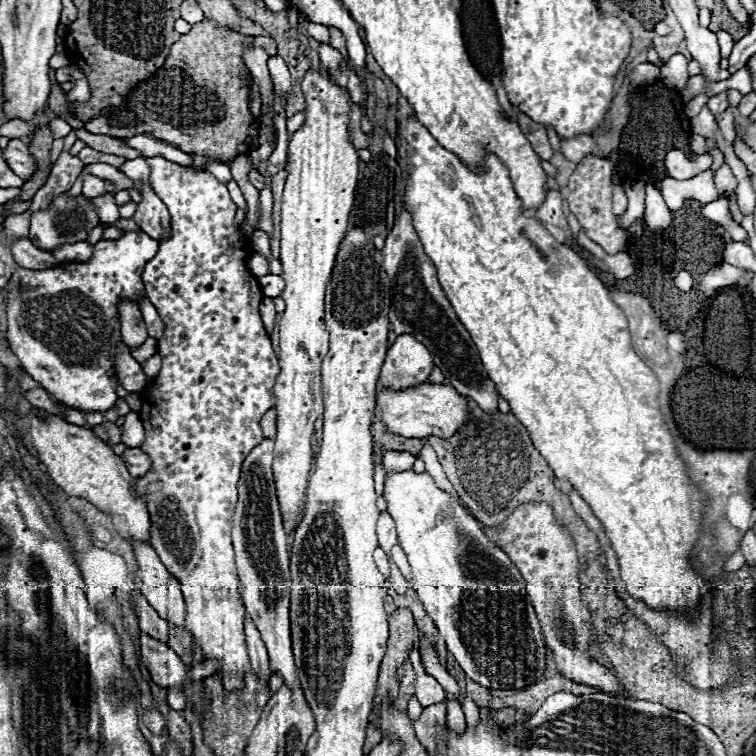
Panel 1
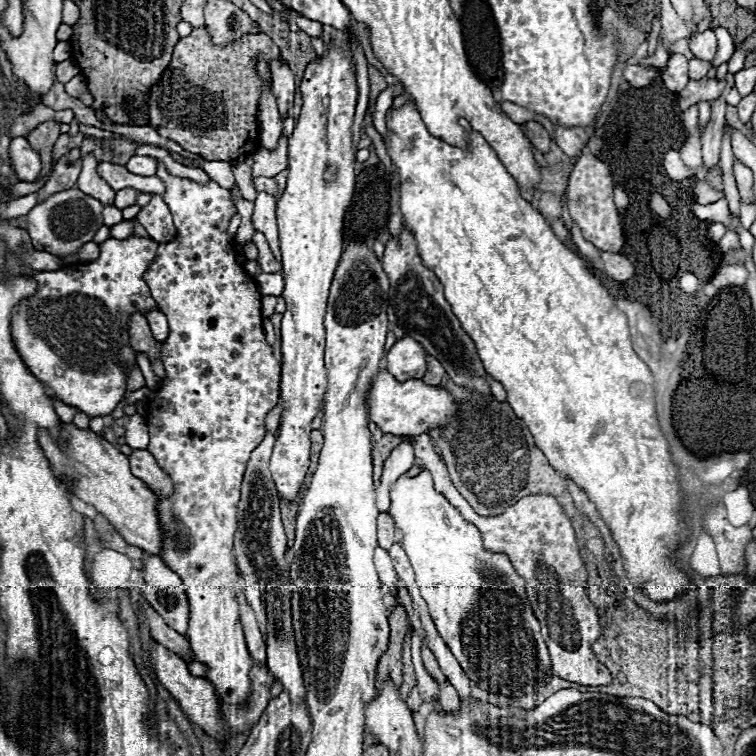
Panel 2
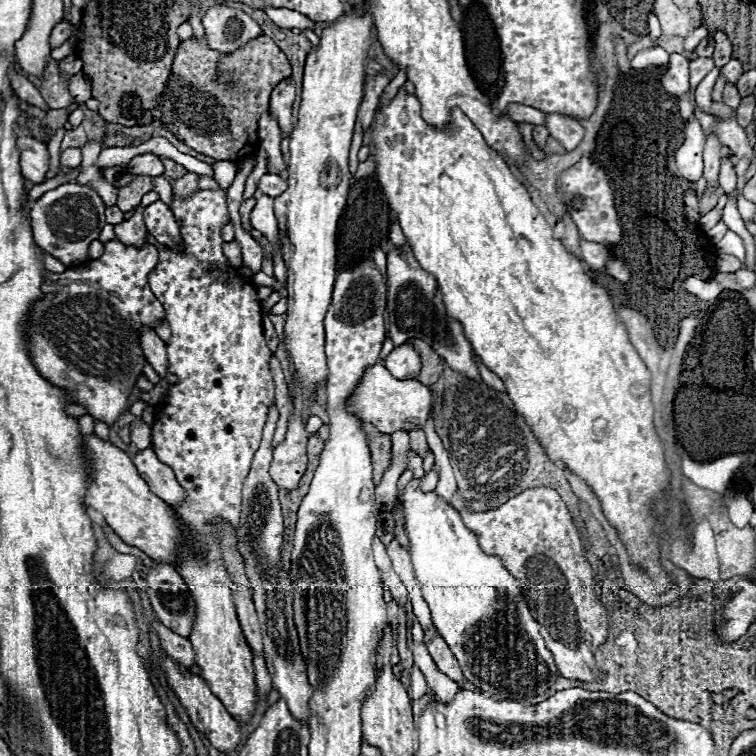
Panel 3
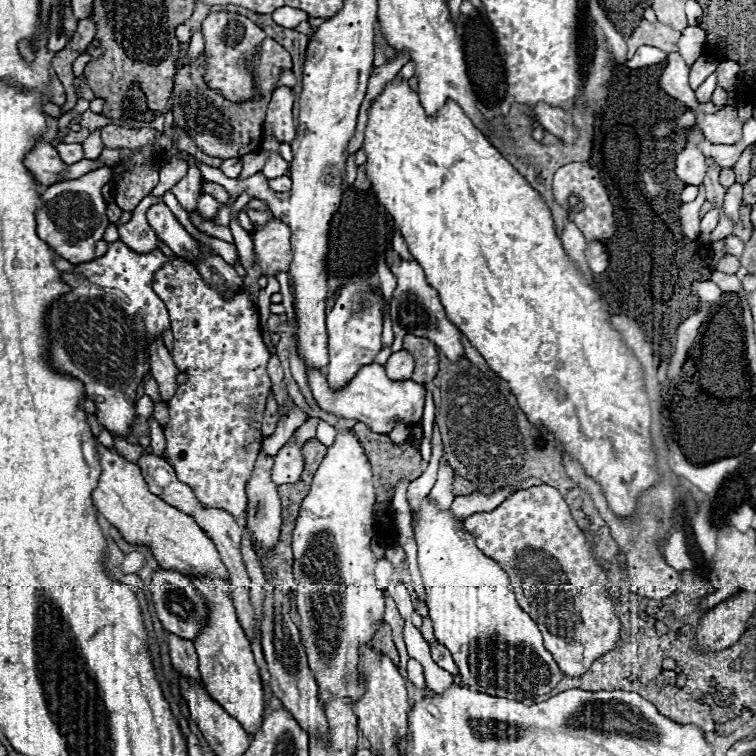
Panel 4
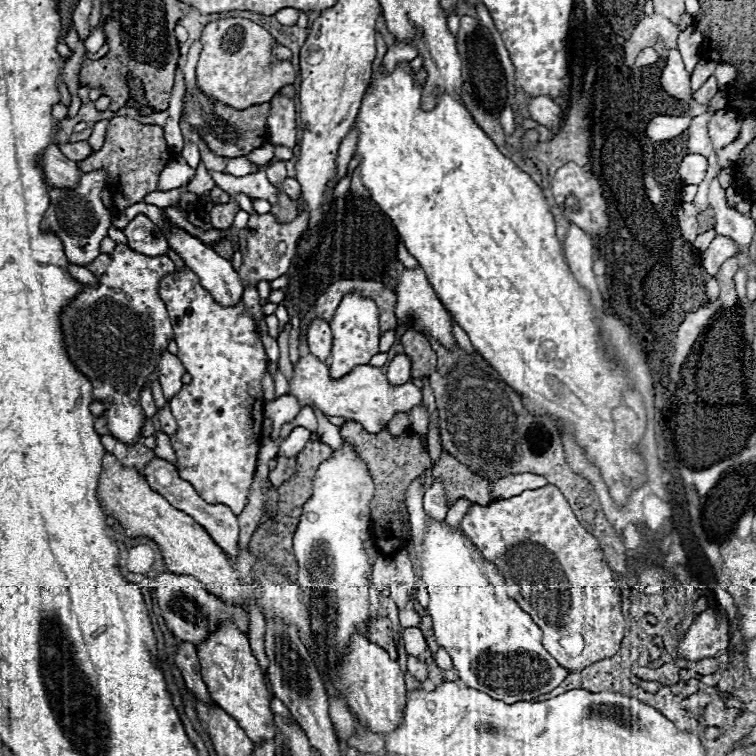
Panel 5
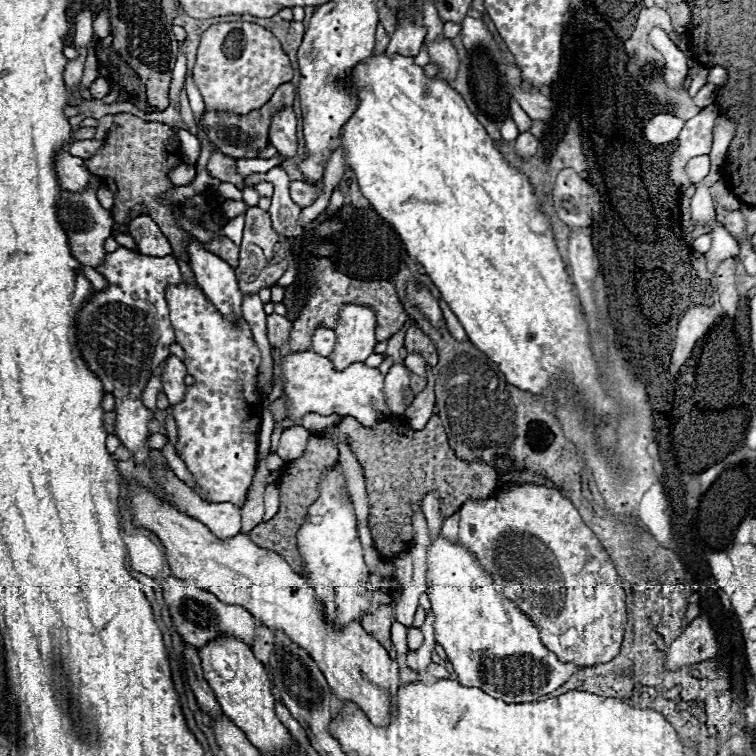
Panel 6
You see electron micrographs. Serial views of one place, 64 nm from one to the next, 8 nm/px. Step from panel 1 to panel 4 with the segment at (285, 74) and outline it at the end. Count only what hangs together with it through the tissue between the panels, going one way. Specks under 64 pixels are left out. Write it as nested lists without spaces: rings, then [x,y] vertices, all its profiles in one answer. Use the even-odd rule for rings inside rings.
[[[278,86],[272,92],[272,100],[270,100],[268,112],[266,112],[266,122],[270,124],[272,134],[278,142],[288,142],[290,144],[296,138],[292,104],[294,104],[292,88]]]

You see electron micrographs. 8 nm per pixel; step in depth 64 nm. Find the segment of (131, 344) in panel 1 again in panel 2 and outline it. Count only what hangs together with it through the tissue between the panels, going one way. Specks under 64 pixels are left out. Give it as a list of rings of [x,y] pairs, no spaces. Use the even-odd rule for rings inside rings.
[[[140,312],[132,314],[130,320],[134,320],[134,322],[130,322],[130,328],[128,328],[132,348],[136,348],[138,352],[146,352],[152,362],[160,360],[162,358],[162,342],[158,342],[152,336],[152,332],[148,328],[148,320]]]

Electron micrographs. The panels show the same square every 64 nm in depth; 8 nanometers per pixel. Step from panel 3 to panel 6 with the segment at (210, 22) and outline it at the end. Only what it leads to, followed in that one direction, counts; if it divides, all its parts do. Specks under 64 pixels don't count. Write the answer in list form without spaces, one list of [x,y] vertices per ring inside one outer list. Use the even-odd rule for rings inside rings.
[[[226,22],[214,24],[202,34],[192,74],[206,110],[248,114],[260,110],[278,86],[292,80],[292,66],[280,42],[266,28],[250,22]]]

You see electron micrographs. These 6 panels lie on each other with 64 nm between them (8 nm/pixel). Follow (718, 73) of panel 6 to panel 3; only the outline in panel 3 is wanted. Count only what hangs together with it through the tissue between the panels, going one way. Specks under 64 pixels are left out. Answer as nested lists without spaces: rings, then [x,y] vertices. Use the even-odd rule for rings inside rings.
[[[730,60],[728,64],[724,64],[724,66],[720,68],[720,72],[722,72],[726,84],[736,84],[738,78],[742,76],[742,64],[740,64],[738,60]]]

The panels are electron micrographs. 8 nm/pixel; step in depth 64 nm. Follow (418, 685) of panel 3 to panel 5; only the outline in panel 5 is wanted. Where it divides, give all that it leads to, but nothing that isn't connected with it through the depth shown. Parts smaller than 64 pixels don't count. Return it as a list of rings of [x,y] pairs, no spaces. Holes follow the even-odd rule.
[[[408,656],[408,672],[420,682],[424,682],[428,678],[428,664],[416,656]]]

